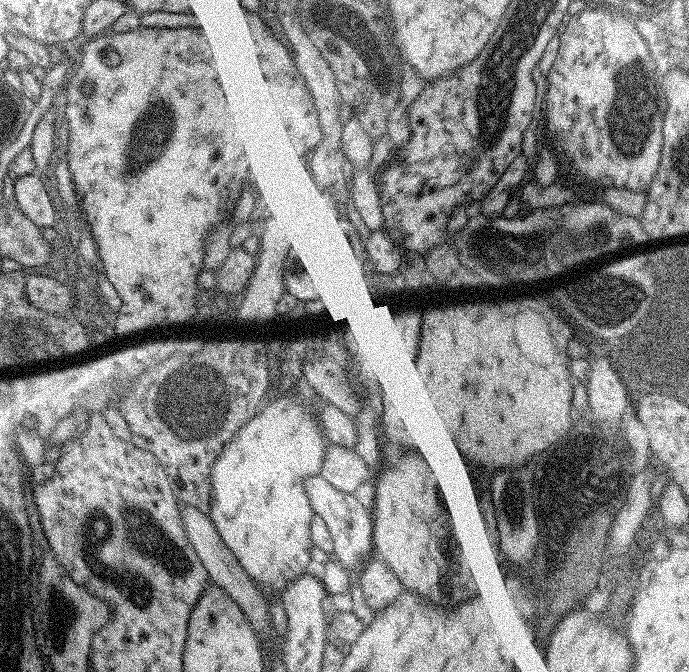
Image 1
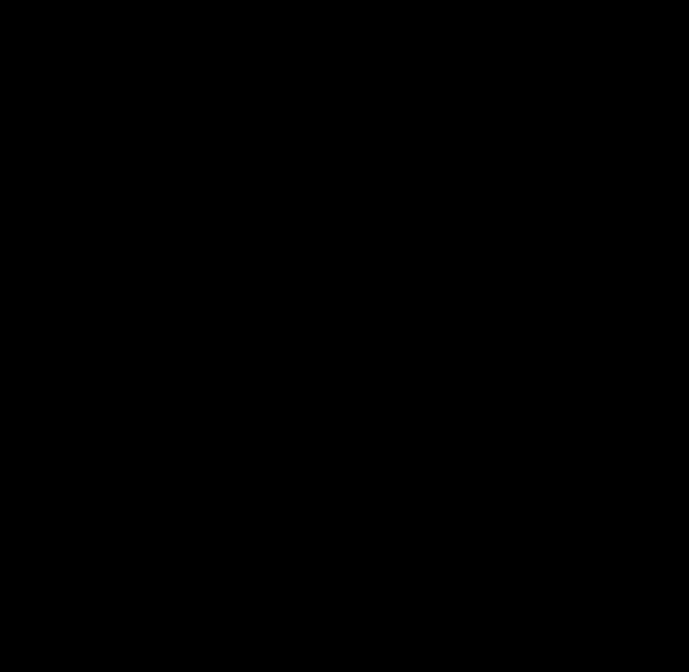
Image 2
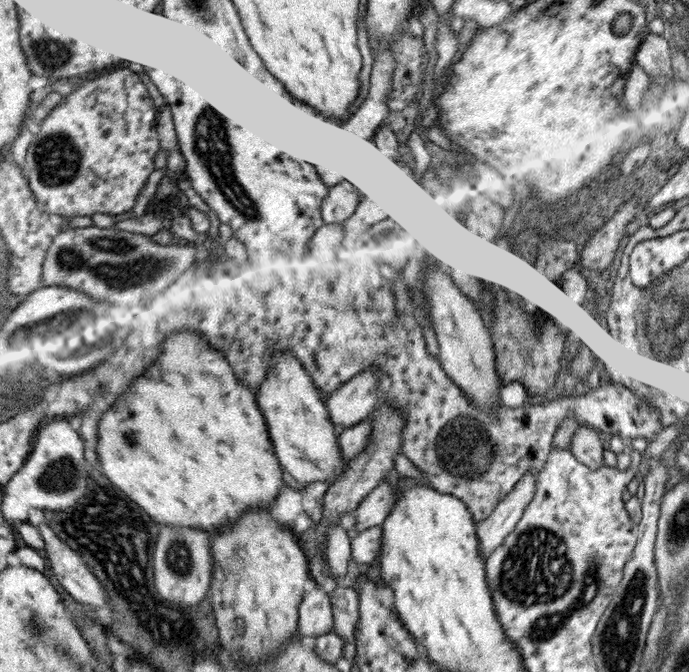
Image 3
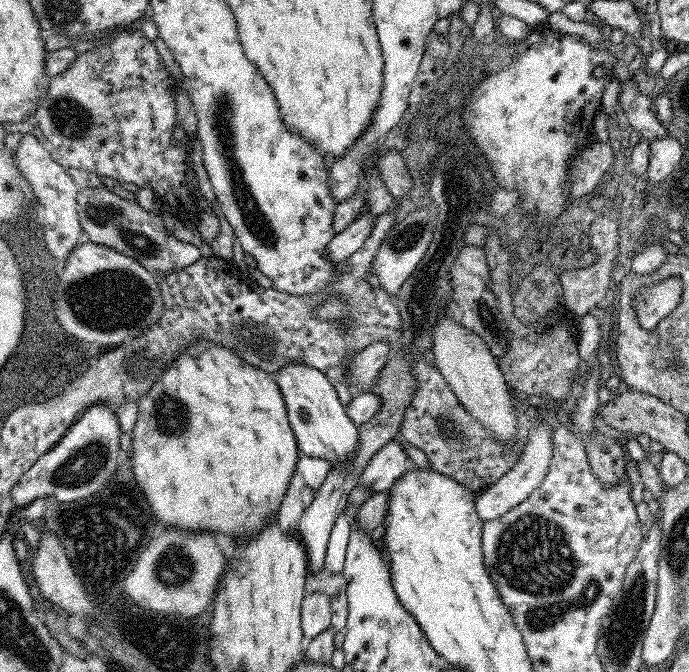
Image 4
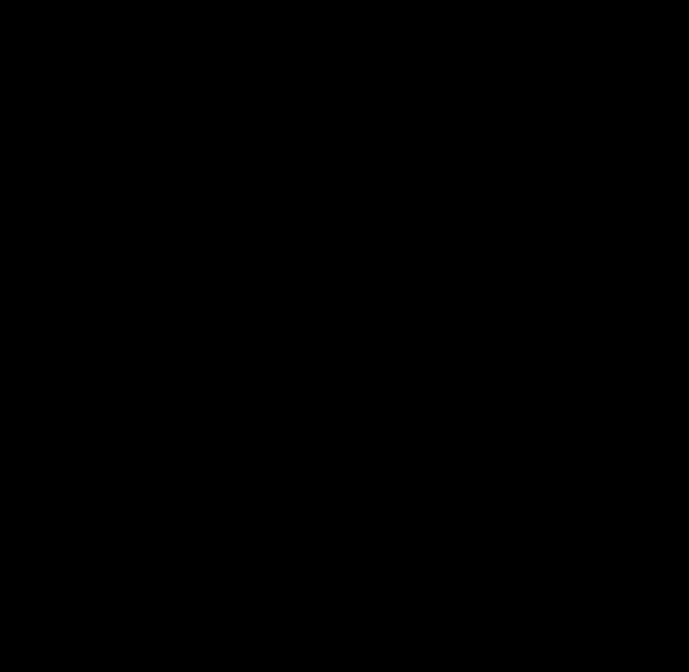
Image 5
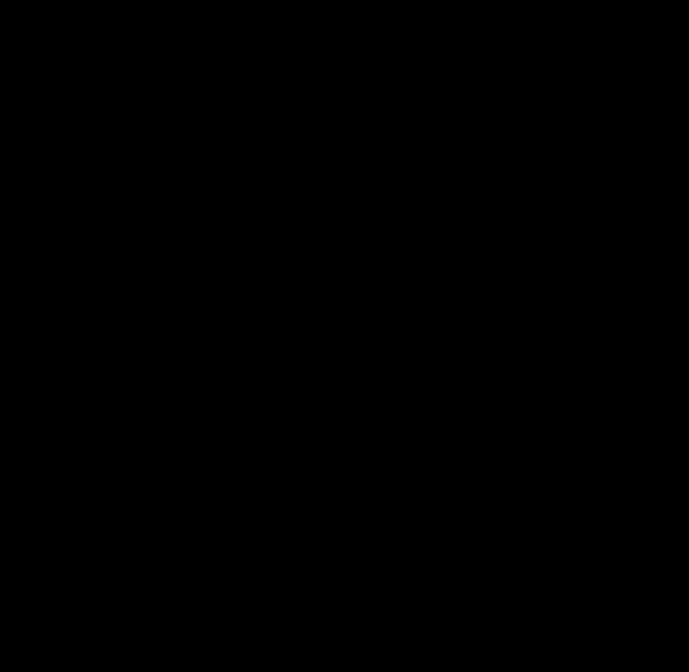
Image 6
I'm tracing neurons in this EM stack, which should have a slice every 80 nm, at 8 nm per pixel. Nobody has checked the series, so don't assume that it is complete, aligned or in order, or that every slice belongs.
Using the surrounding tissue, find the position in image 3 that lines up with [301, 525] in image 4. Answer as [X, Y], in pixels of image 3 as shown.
[295, 540]

